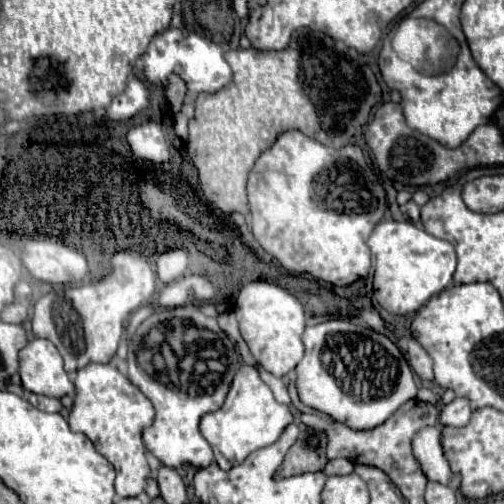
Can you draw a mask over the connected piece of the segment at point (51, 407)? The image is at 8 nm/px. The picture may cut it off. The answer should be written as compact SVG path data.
M29 394L29 402L39 408L39 410L47 410L47 412L59 412L61 410L61 402L57 398L49 398L49 396L39 396L39 394Z

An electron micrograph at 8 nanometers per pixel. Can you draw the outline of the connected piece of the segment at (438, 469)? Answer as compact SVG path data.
M431 426L419 430L413 438L413 454L419 458L419 464L423 466L423 472L429 480L439 484L449 484L453 478L453 472L449 468L449 462L441 448L441 428Z

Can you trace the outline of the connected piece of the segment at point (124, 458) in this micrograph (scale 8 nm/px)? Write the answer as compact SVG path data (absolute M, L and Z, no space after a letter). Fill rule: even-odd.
M87 364L83 370L77 372L75 378L75 402L69 414L69 426L75 432L83 432L87 438L91 438L91 442L95 442L95 448L115 466L117 478L115 478L115 492L121 498L129 498L129 496L139 496L145 486L147 480L153 476L147 458L145 458L145 446L143 446L143 430L149 428L155 420L155 410L151 400L129 382L127 376L123 376L115 366L111 364Z

